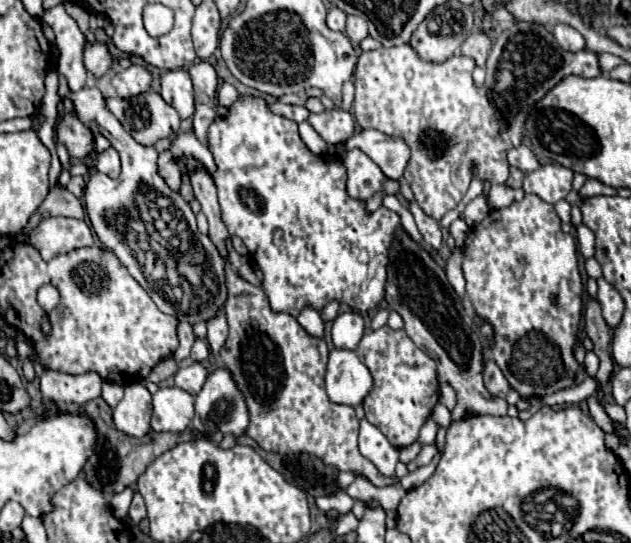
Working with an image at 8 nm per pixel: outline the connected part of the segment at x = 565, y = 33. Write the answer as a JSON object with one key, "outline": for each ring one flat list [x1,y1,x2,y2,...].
{"outline":[[557,24,555,30,553,30,553,36,555,36,555,40,559,42,559,46,561,46,563,50,581,52,581,50,585,48,583,36,581,36,575,28,571,28,571,26,567,26,567,24]]}

